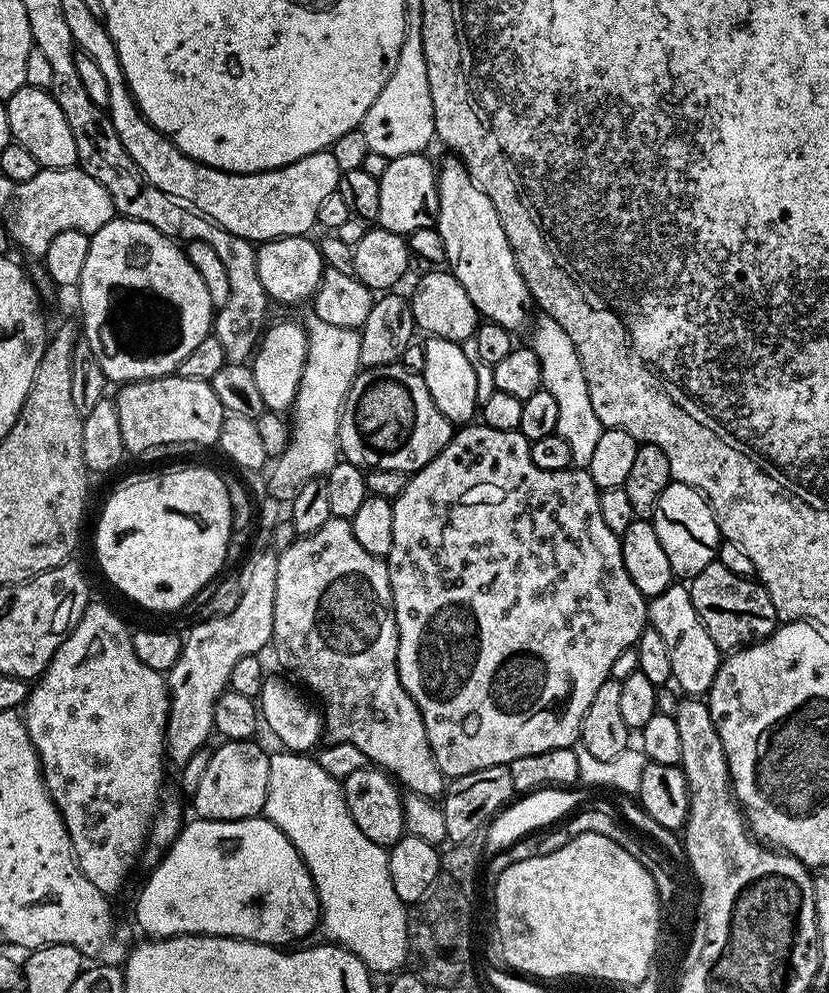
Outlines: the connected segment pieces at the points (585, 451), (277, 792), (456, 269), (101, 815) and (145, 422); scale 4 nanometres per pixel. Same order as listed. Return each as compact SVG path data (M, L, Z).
M541 315L536 329L532 332L530 347L538 354L542 366L542 387L548 391L558 405L558 426L555 435L566 438L566 446L570 446L570 458L577 468L587 469L590 457L598 438L604 433L604 425L598 422L598 414L594 414L594 405L590 402L590 390L586 390L586 374L582 374L582 362L578 358L578 350L574 342L570 342L570 334L554 322L554 318Z
M273 751L268 757L270 762L270 782L266 786L266 802L262 813L298 850L302 862L308 868L310 878L316 887L320 903L319 931L324 931L323 939L339 944L353 952L365 964L369 973L388 972L396 974L409 963L408 922L409 909L402 898L394 891L394 882L390 882L390 866L388 865L388 848L378 842L370 842L362 830L358 830L358 822L350 818L350 810L346 806L346 798L341 781L334 779L318 762L308 754Z
M448 154L445 157L444 161L439 161L436 174L438 214L434 225L442 238L444 260L452 275L458 278L458 282L462 282L462 290L470 294L470 302L474 302L477 313L485 321L509 330L517 330L516 328L522 327L527 322L528 304L530 308L528 284L516 265L517 253L512 250L512 241L498 218L498 210L494 210L494 202L490 202L488 195L472 181L459 156Z
M89 602L74 630L62 646L58 646L44 675L31 685L28 699L22 705L22 719L40 759L44 784L70 834L72 852L82 874L90 878L98 890L113 894L127 882L151 828L153 846L164 850L182 827L182 820L176 817L174 809L160 812L166 765L164 735L168 730L165 673L150 670L150 666L134 654L132 632L114 609Z
M179 374L160 376L157 380L133 380L130 384L119 385L120 393L114 396L118 410L118 422L122 425L122 442L125 453L148 452L151 448L160 448L163 444L212 444L220 438L225 410L218 402L211 383L198 378L186 378Z

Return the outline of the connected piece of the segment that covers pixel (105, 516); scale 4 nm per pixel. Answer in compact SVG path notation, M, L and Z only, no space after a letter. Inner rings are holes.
M176 468L173 472L160 472L157 476L144 476L141 480L132 480L124 484L104 504L100 512L100 521L96 524L96 560L104 571L104 576L125 596L152 612L172 612L183 606L187 600L192 600L208 583L221 575L220 568L225 567L224 559L232 533L232 511L230 510L230 494L226 494L224 476L216 473L212 468Z

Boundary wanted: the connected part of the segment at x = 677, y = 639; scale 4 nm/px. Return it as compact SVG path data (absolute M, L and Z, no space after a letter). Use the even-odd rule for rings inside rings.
M674 582L662 594L649 601L649 623L665 639L666 650L669 651L673 683L677 683L685 695L704 696L707 695L717 676L722 653L706 630L705 624L697 618L691 589L687 585L680 584L683 583Z

